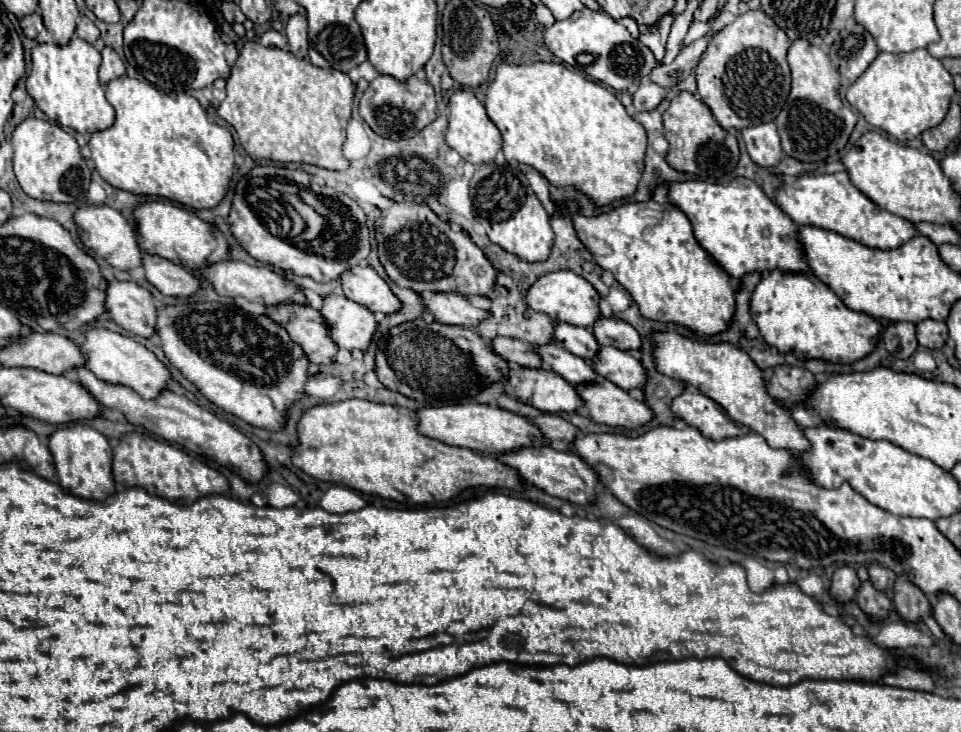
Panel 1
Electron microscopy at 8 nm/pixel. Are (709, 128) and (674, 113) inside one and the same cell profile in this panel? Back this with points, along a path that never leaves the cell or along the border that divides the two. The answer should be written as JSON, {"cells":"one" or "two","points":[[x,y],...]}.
{"cells":"one","points":[[692,119]]}

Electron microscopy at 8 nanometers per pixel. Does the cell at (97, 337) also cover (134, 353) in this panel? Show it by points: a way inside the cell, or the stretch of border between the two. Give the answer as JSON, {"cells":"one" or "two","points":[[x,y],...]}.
{"cells":"one","points":[[120,343]]}

